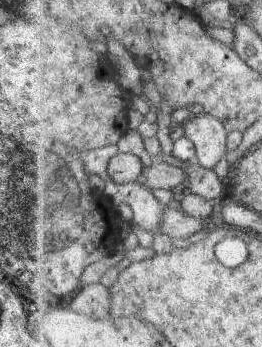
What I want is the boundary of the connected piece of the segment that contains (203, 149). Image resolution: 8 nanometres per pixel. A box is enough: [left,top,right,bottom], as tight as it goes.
[182,112,228,169]

